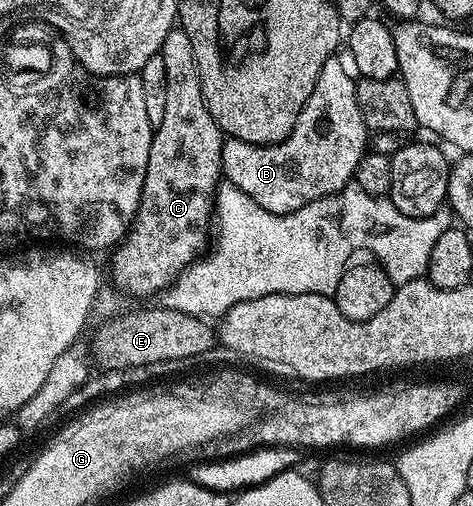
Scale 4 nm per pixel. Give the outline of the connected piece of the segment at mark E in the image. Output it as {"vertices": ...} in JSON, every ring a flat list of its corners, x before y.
{"vertices":[[164,306,158,307,158,310,139,310,135,314,123,314,119,318,113,318,97,335,93,338,93,354,91,350,91,358,101,365,102,371,107,370,130,370,131,368,139,368,140,366,150,366,151,364,159,364,160,362,170,362,171,360,183,360,184,358,200,359,200,354,205,354,212,348,213,342,215,346,215,330,208,326,208,321,205,318,196,318,187,312,179,312,178,310,168,310]]}

